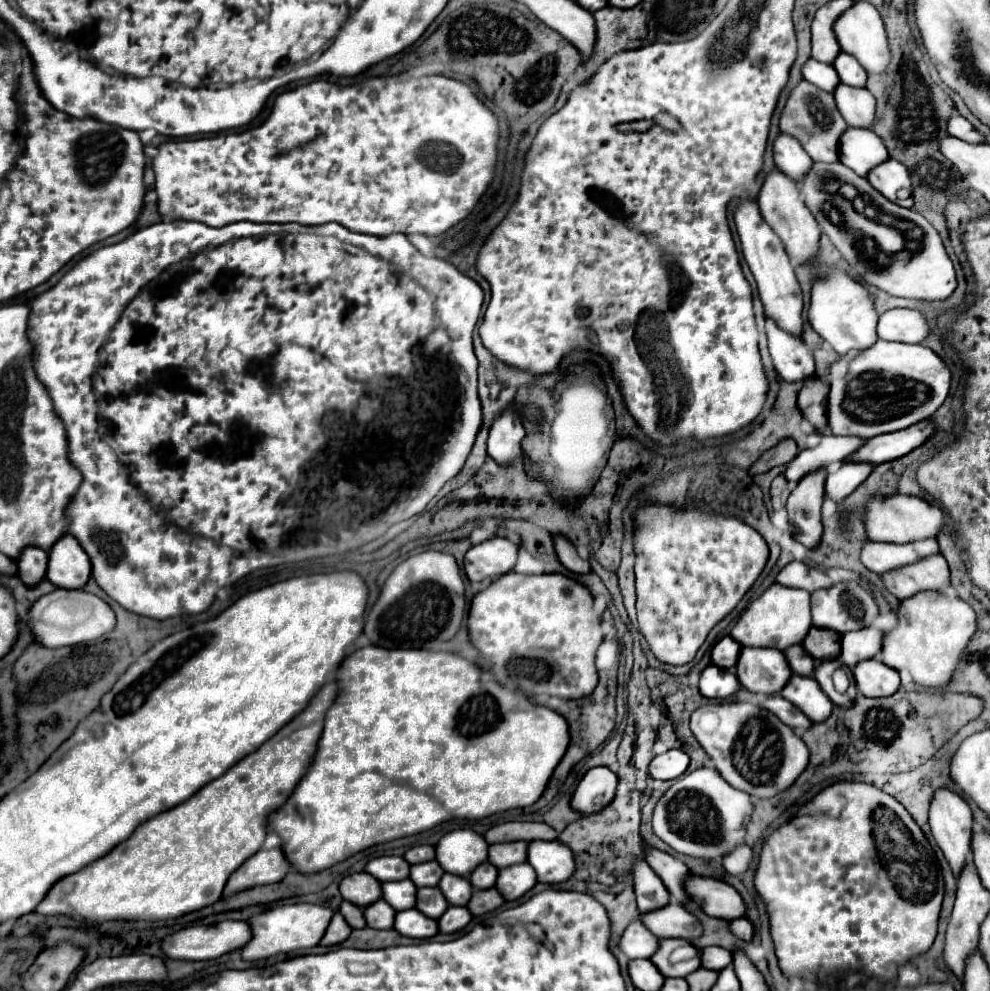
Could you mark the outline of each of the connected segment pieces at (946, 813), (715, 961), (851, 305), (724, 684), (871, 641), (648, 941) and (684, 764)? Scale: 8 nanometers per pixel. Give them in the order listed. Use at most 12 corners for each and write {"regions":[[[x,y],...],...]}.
{"regions":[[[934,790],[930,828],[954,874],[972,838],[968,802]],[[720,946],[702,950],[702,968],[722,970],[732,954]],[[830,266],[812,282],[808,322],[842,356],[870,348],[866,286]],[[706,666],[700,692],[706,698],[728,698],[738,690],[736,672]],[[874,626],[844,632],[840,660],[854,668],[878,658],[882,632]],[[638,920],[628,924],[620,950],[630,958],[650,958],[660,938]],[[680,750],[658,754],[650,762],[650,776],[674,780],[688,768]]]}

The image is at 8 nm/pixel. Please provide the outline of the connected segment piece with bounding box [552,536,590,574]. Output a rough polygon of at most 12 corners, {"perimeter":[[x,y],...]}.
{"perimeter":[[552,536],[560,562],[576,574],[590,572],[588,560],[564,536]]}

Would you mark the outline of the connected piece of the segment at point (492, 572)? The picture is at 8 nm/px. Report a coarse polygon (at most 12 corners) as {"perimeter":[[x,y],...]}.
{"perimeter":[[494,536],[464,556],[470,582],[514,568],[518,546]]}

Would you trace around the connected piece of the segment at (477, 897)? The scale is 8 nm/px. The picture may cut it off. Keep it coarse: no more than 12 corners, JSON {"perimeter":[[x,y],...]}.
{"perimeter":[[496,888],[474,890],[466,908],[472,916],[498,910],[504,904]]}

